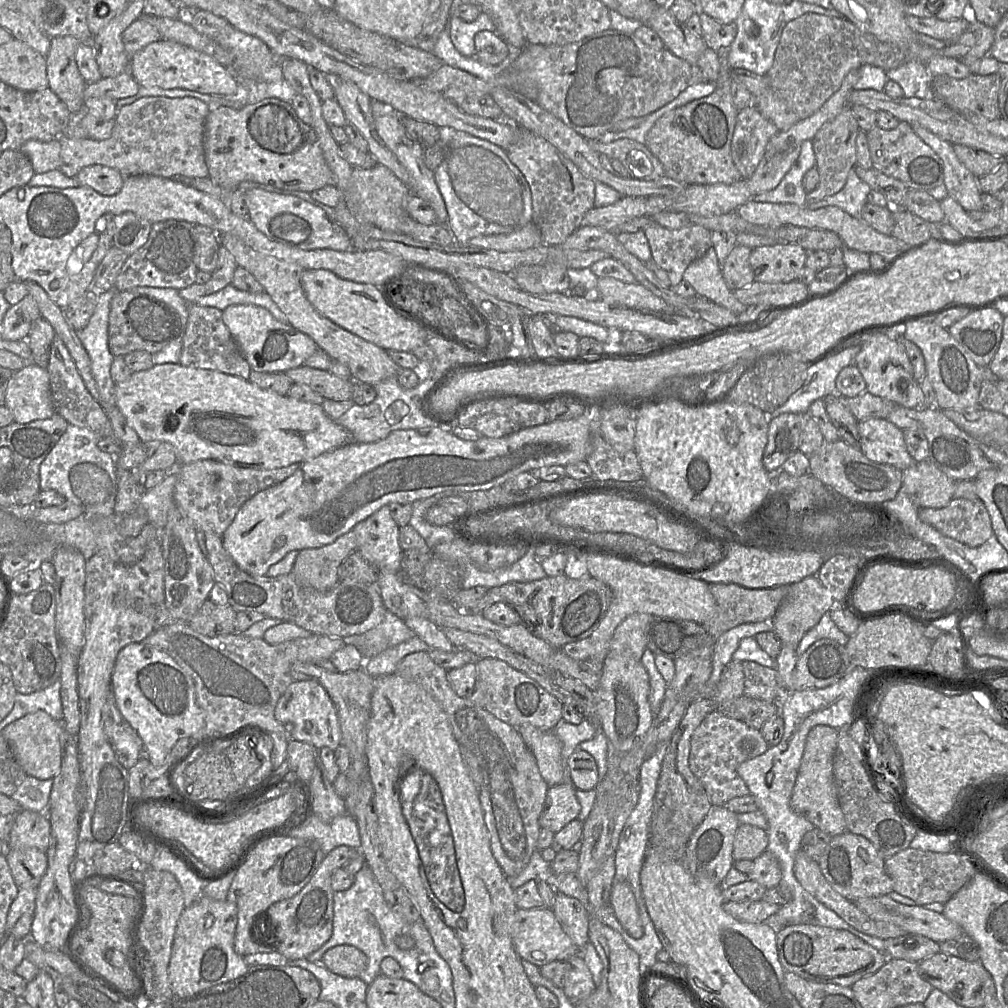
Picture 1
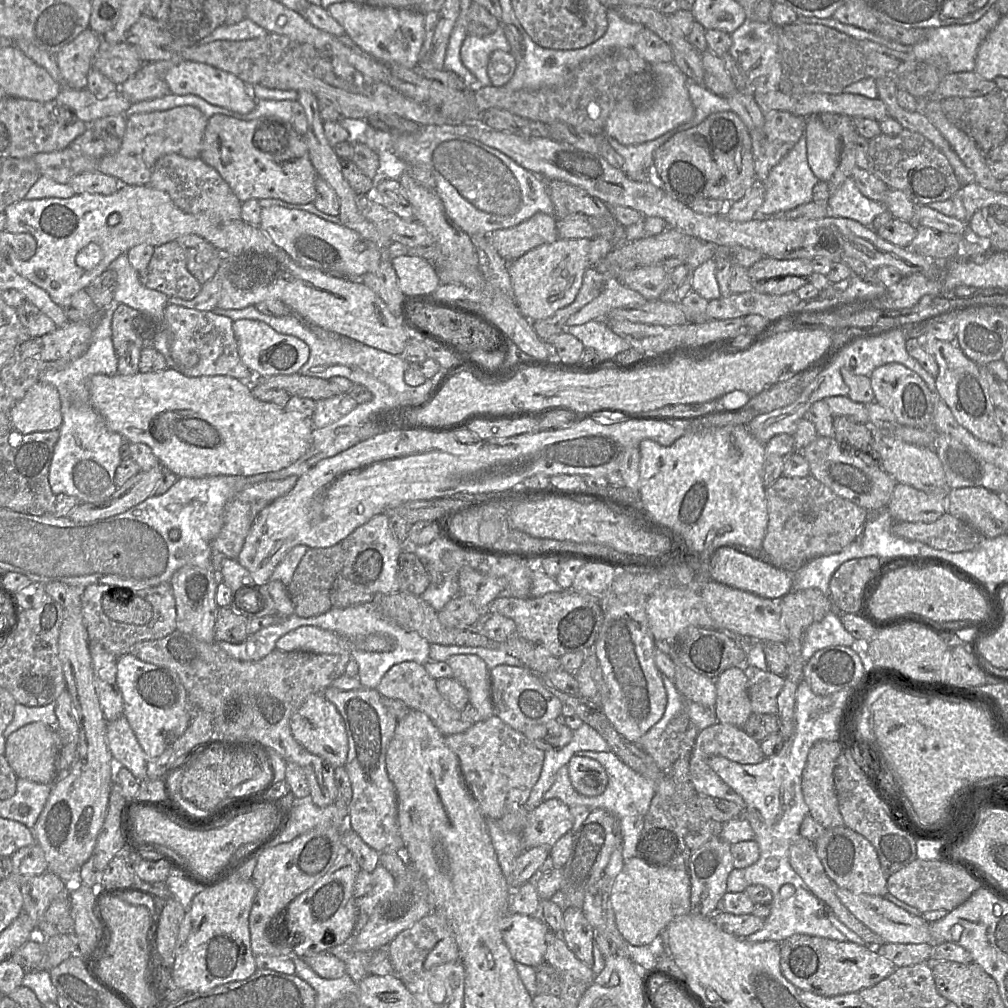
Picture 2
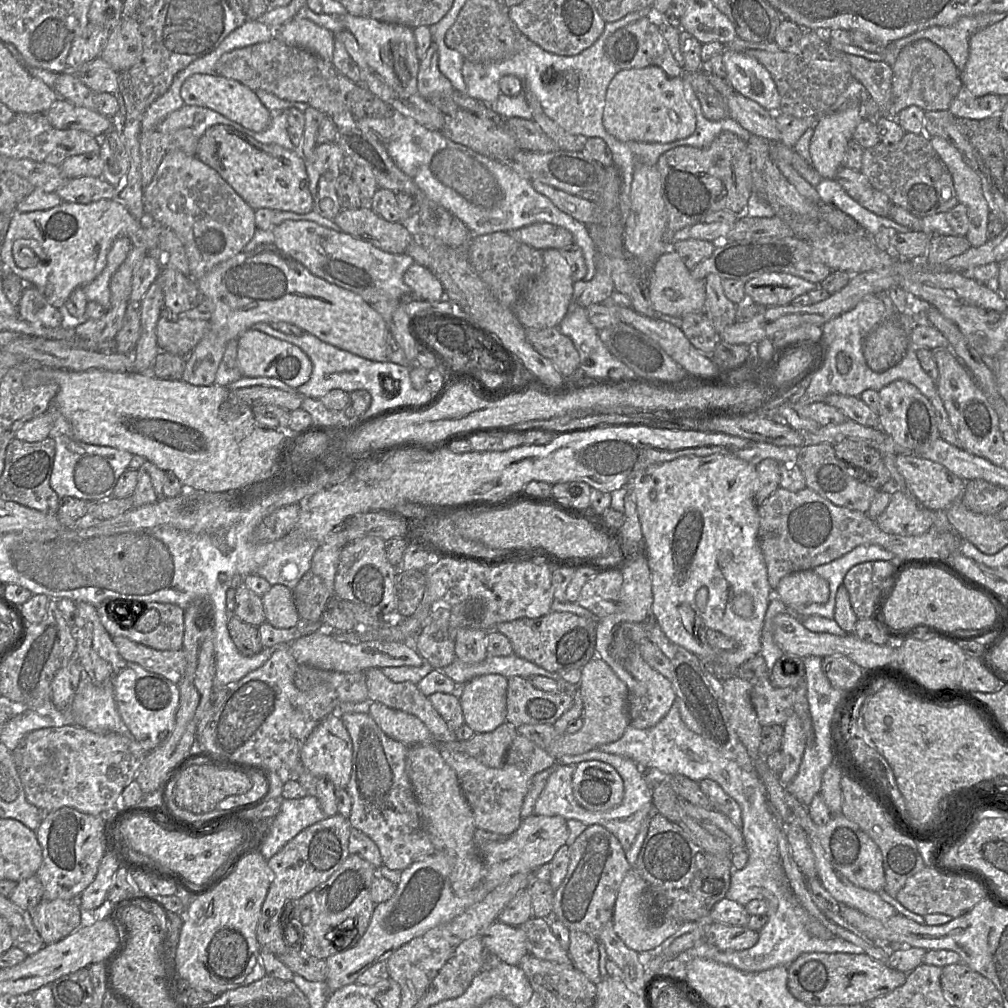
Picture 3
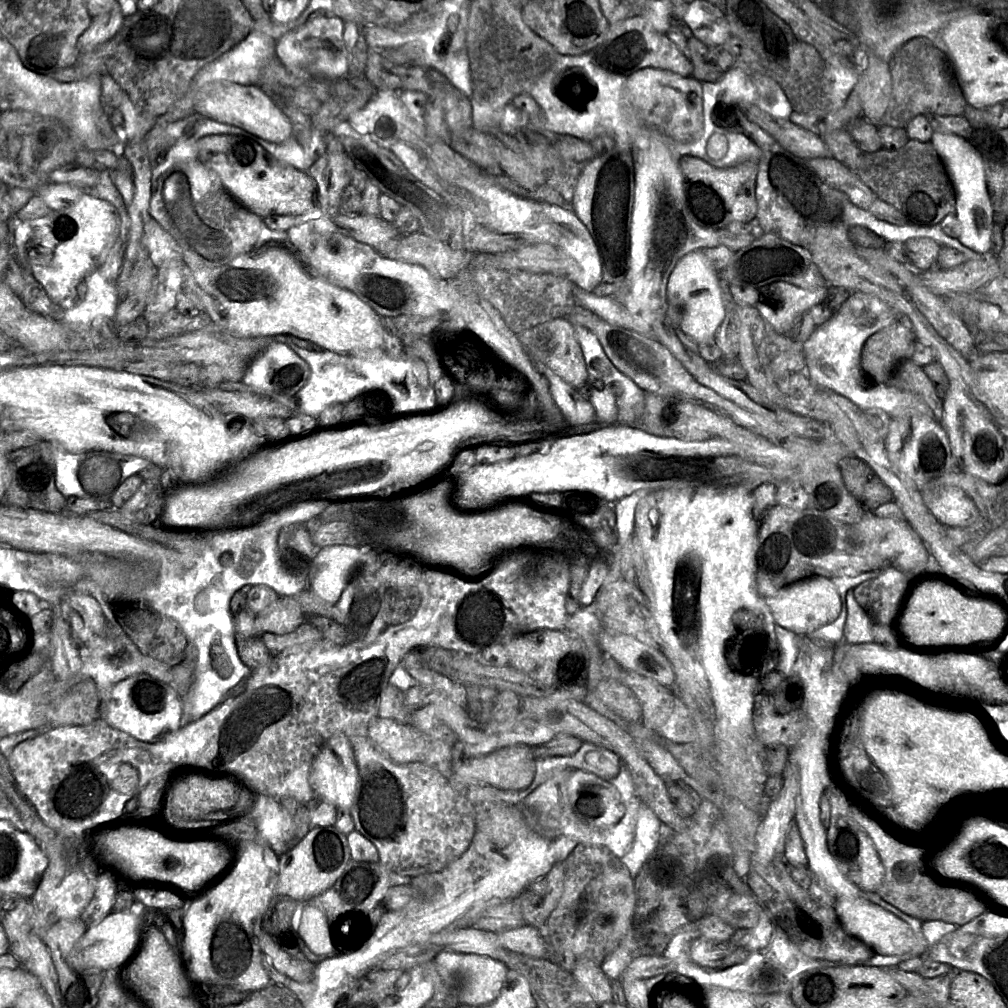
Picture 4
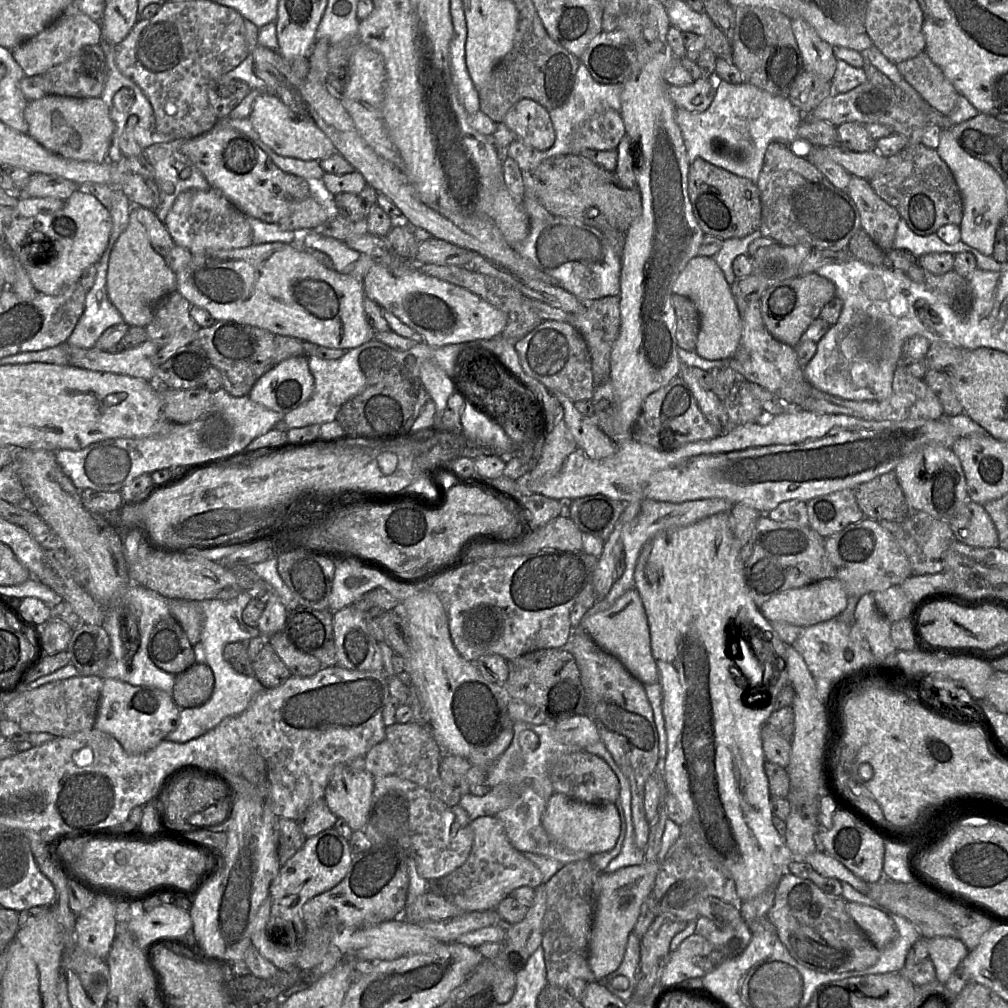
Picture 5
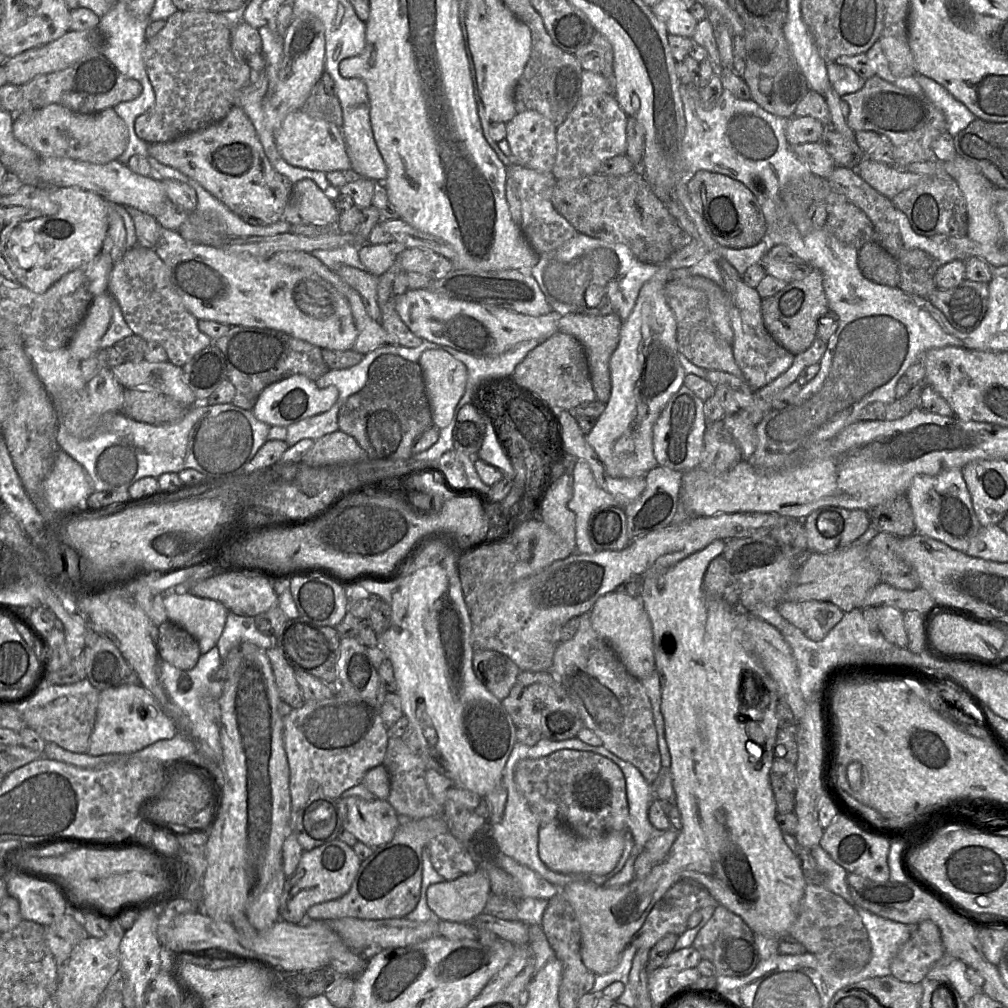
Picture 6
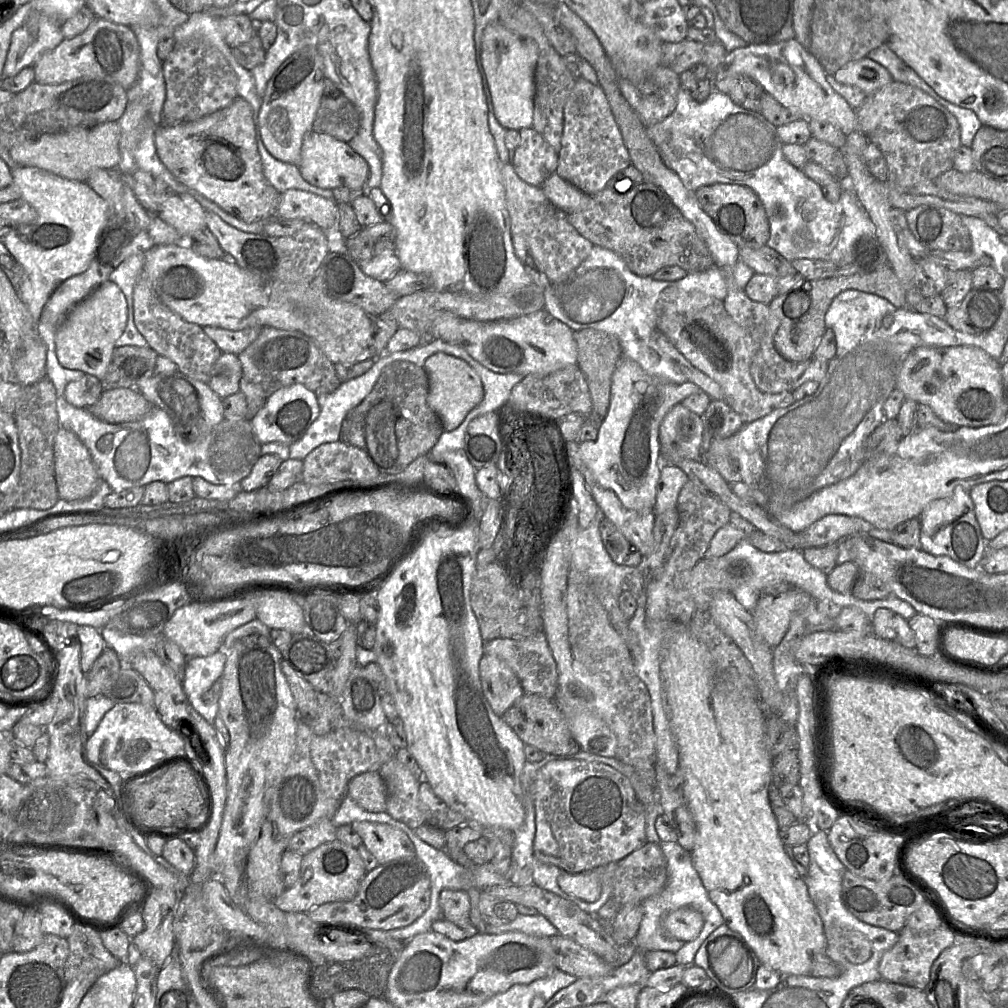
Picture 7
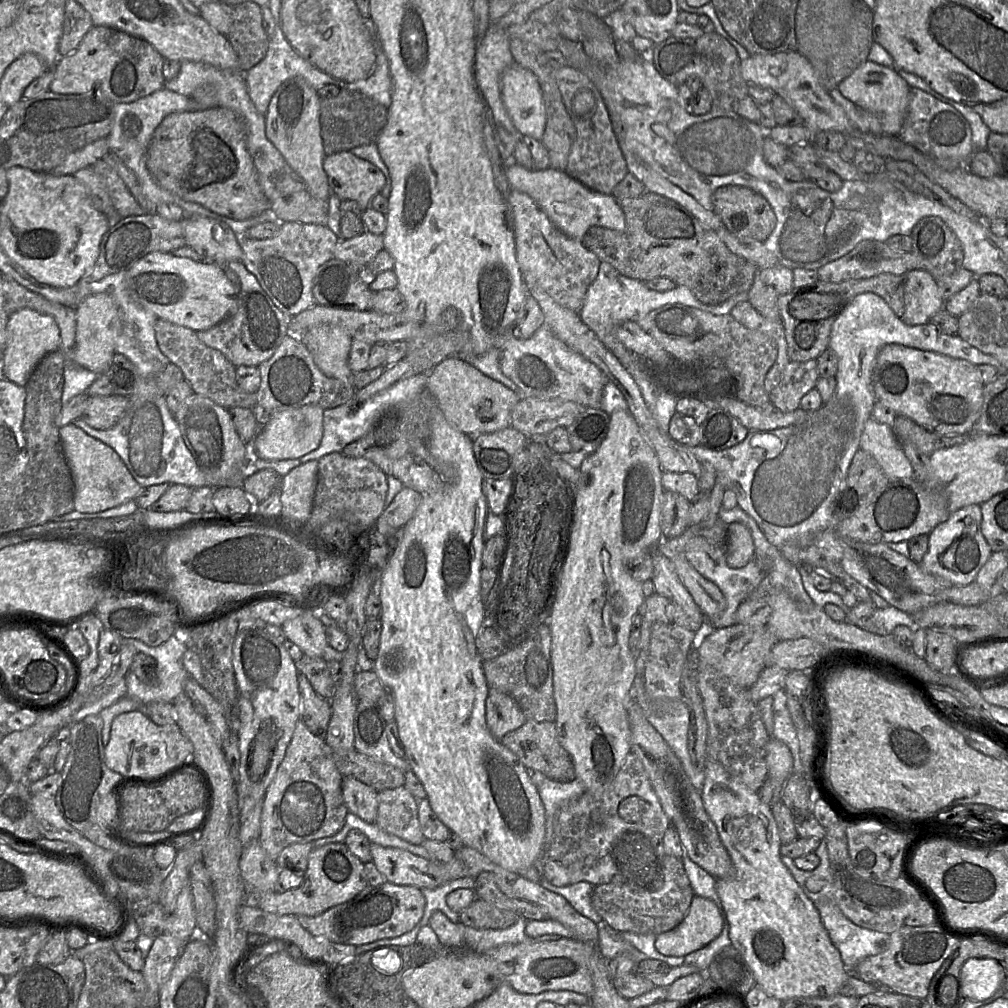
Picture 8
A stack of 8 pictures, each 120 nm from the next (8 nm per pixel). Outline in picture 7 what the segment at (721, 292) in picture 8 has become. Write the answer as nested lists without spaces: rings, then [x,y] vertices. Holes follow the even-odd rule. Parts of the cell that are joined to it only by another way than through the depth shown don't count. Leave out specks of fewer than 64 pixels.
[[[643,182],[625,193],[607,187],[592,197],[594,205],[566,213],[567,220],[593,245],[618,254],[634,274],[652,276],[666,266],[679,266],[688,274],[715,266],[706,243],[694,225],[659,187]]]

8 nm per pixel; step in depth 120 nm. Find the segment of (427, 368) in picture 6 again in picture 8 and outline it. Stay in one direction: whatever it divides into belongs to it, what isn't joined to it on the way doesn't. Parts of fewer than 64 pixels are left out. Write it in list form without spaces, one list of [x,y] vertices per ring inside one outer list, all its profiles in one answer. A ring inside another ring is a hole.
[[[454,356],[444,359],[429,372],[427,389],[447,422],[454,429],[474,437],[511,426],[512,410],[521,399],[519,392],[505,387],[469,362]]]

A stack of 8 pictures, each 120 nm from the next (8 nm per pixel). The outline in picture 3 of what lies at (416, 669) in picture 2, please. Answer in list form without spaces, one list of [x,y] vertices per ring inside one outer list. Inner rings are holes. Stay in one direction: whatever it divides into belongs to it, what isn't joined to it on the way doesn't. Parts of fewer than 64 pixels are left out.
[[[379,668],[367,669],[365,673],[368,698],[370,701],[379,702],[389,708],[400,710],[416,716],[433,734],[438,743],[455,741],[455,732],[448,728],[446,722],[432,706],[429,698],[419,691],[416,684],[409,681],[393,682],[387,678]]]

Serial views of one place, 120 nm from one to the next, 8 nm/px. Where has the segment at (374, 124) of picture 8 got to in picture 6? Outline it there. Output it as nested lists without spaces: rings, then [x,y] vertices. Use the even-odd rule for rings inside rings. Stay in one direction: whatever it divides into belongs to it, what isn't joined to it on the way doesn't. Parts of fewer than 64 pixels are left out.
[[[318,81],[302,109],[309,116],[327,120],[341,129],[343,112],[340,101],[336,96],[326,93],[323,82]]]

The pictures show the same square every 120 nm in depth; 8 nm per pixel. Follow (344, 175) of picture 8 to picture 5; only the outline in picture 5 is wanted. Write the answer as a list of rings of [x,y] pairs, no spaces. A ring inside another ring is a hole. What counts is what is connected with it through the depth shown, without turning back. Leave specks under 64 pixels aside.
[[[260,92],[248,119],[263,143],[280,156],[319,162],[337,152],[332,141],[311,117],[299,117],[278,96]]]

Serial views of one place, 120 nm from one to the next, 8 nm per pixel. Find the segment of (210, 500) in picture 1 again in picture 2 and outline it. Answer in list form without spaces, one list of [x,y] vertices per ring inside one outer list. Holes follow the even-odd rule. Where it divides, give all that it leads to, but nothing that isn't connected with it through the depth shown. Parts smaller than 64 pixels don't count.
[[[290,476],[280,480],[257,482],[237,494],[226,506],[223,527],[211,543],[213,552],[216,555],[223,555],[237,561],[245,539],[257,516],[273,501],[290,492],[295,486],[297,478],[296,476]]]

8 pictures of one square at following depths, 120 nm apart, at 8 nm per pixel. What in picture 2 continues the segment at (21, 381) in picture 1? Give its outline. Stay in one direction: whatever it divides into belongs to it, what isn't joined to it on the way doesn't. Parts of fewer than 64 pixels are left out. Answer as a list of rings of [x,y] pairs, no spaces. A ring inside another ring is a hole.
[[[44,382],[33,385],[10,410],[12,427],[22,434],[57,430],[62,424],[57,389]]]

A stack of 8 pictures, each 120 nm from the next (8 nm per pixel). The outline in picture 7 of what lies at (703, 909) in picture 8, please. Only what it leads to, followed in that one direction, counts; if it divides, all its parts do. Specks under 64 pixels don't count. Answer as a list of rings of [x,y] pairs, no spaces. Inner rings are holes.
[[[680,908],[664,915],[661,920],[664,934],[684,943],[694,940],[704,924],[702,914],[692,908]]]

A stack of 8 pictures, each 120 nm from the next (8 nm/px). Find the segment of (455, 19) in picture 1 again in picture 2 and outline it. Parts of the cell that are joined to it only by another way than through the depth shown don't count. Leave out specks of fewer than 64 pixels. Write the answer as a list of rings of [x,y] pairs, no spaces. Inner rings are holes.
[[[503,28],[487,36],[467,35],[460,50],[462,64],[476,77],[478,86],[492,85],[487,68],[491,54],[496,50],[510,53],[510,44]]]

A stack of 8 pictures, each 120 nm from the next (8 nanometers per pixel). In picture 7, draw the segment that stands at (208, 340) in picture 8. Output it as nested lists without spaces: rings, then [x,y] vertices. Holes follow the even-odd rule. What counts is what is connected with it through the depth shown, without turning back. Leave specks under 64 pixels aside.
[[[205,326],[203,332],[218,346],[223,353],[238,356],[259,336],[264,327],[249,327],[242,330],[228,330]]]

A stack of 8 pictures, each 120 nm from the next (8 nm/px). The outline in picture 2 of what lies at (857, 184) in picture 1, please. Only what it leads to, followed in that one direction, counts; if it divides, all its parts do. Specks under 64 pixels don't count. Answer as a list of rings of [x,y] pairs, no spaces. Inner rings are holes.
[[[851,176],[831,194],[827,208],[829,215],[848,218],[867,227],[872,227],[875,218],[885,210],[879,201],[865,197]]]

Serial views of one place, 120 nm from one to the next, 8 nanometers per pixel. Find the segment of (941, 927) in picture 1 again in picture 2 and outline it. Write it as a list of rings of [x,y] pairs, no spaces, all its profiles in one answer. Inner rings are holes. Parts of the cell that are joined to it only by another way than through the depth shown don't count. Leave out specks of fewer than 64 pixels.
[[[835,885],[835,892],[846,908],[873,932],[881,936],[886,943],[920,944],[933,943],[930,923],[922,916],[910,914],[883,896],[854,893]]]

